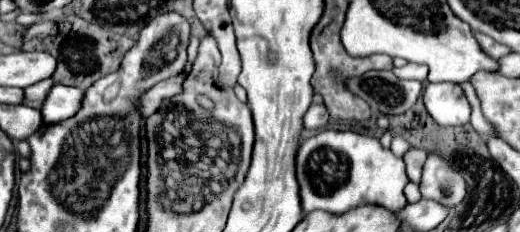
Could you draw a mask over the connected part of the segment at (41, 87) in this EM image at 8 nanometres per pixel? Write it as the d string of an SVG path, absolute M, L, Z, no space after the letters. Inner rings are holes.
M46 79L42 83L36 83L36 85L28 87L28 89L24 89L26 91L26 101L24 103L34 107L34 109L38 109L40 105L44 105L44 99L46 99L46 95L48 95L52 85L56 85L56 81L54 79Z

